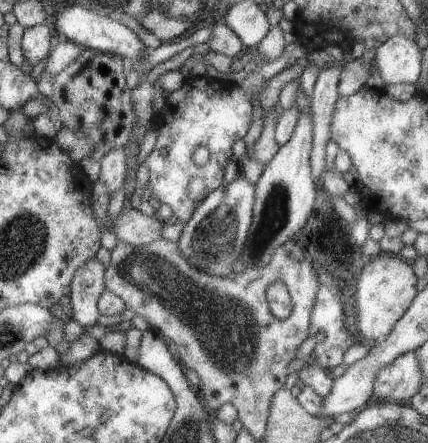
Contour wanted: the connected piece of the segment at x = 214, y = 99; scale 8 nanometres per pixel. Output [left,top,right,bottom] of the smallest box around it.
[145,75,253,223]

